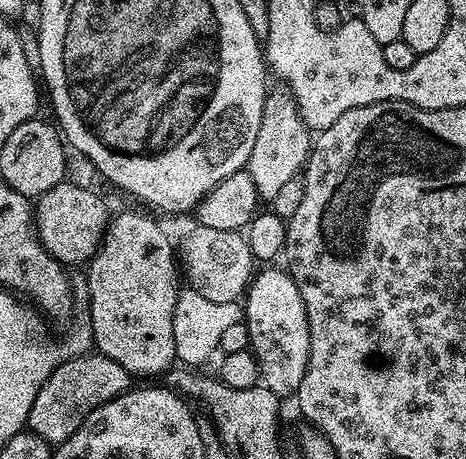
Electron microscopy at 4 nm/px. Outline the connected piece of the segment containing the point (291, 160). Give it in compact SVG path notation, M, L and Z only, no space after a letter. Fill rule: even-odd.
M288 87L277 88L281 89L270 88L265 94L263 119L259 119L259 135L255 135L255 147L251 147L247 166L247 172L257 188L258 198L265 203L272 202L280 189L304 170L311 148L311 130L301 118L292 91Z

